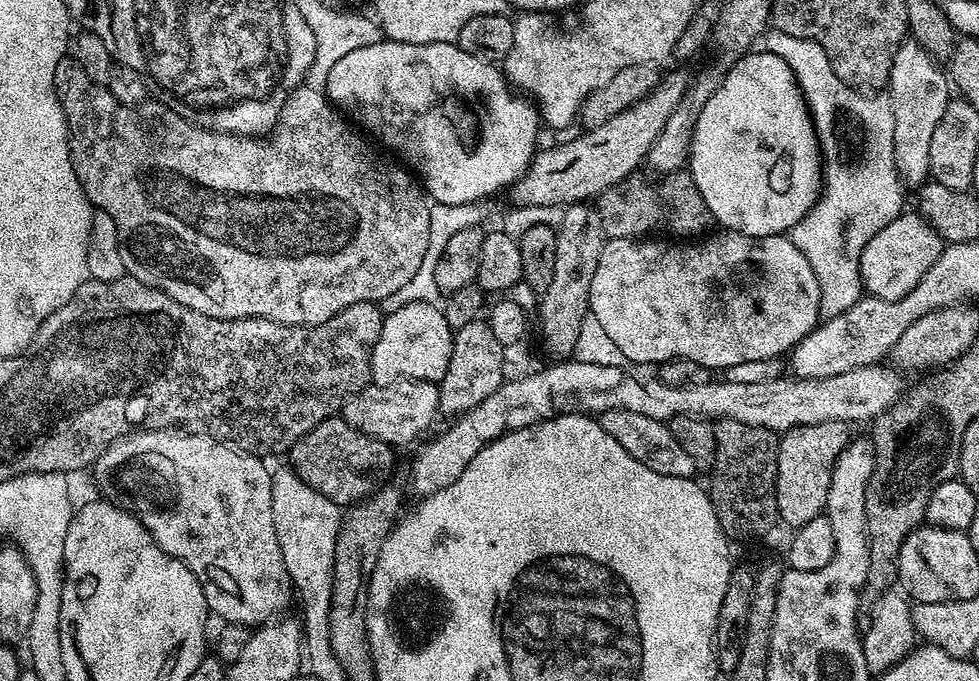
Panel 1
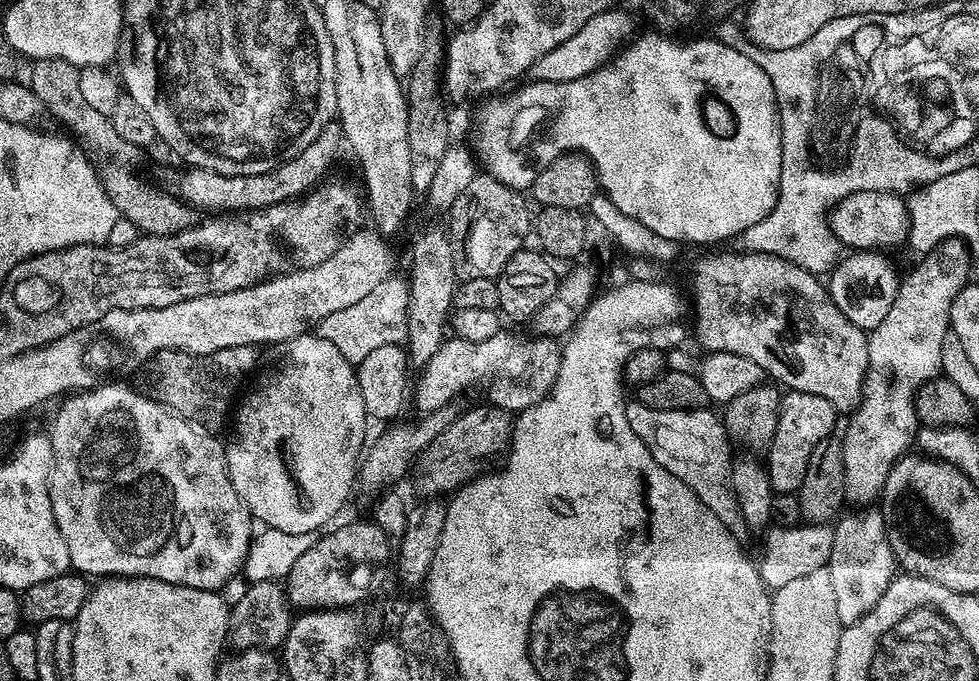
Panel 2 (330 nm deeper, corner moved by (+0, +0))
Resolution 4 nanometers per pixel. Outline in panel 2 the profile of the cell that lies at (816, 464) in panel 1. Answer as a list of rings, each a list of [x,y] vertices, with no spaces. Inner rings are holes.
[[[785,391],[780,398],[780,410],[776,414],[774,438],[768,443],[766,471],[773,493],[797,493],[806,478],[808,463],[817,455],[818,442],[829,439],[836,428],[838,409],[824,396],[805,392]]]

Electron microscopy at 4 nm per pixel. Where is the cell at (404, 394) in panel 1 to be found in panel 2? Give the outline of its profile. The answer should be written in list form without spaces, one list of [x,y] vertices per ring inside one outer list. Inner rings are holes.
[[[500,331],[494,338],[486,338],[486,342],[470,342],[459,338],[445,339],[440,349],[426,362],[419,373],[420,381],[416,384],[416,408],[417,413],[423,414],[433,412],[439,408],[451,405],[452,399],[459,394],[463,388],[468,388],[472,383],[484,384],[487,380],[492,380],[493,394],[491,403],[495,407],[505,410],[523,410],[532,407],[537,400],[547,396],[552,388],[552,383],[556,380],[556,375],[560,369],[561,345],[553,337],[533,335],[533,340],[528,336],[515,336],[514,333]]]

